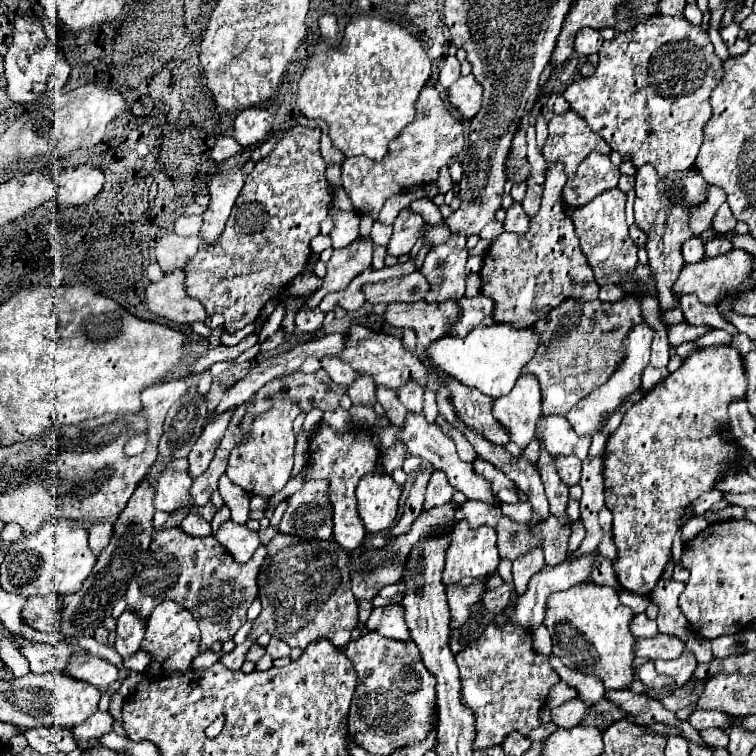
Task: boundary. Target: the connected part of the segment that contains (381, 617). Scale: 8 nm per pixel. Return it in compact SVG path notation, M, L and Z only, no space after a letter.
M398 603L386 605L386 607L376 607L372 615L366 621L368 629L380 631L384 637L398 639L398 641L408 641L410 631L408 625L404 623L404 607Z

